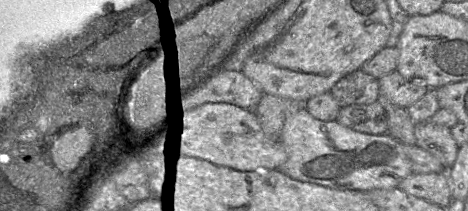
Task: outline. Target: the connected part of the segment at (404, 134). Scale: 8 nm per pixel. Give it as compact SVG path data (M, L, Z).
M379 94L378 101L386 112L387 133L403 144L415 145L416 123L410 118L407 108L392 103L383 94Z

